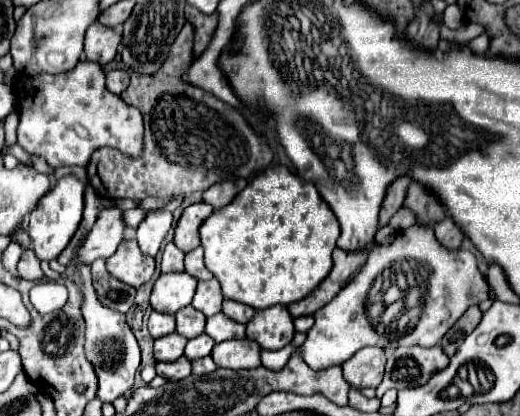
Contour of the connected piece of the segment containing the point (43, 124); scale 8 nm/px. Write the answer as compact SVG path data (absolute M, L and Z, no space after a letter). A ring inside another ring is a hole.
M83 60L69 74L47 74L25 80L19 76L17 92L21 114L17 142L27 152L45 158L49 166L87 166L89 156L101 146L111 146L125 154L141 154L141 112L105 88L105 74L99 64ZM23 84L31 88L31 102L23 102Z

